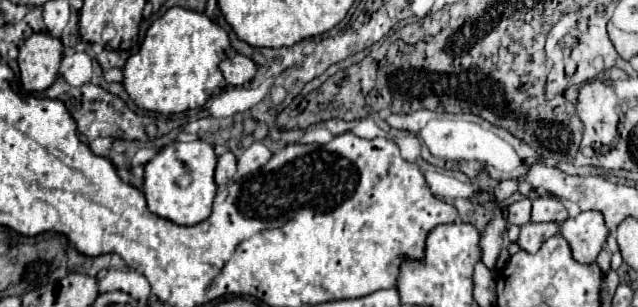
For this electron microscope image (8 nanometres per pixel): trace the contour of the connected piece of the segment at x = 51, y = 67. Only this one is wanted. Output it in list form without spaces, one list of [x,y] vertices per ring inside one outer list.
[[[34,33],[24,41],[18,55],[20,81],[26,91],[44,91],[56,77],[62,59],[62,43],[50,33]]]

